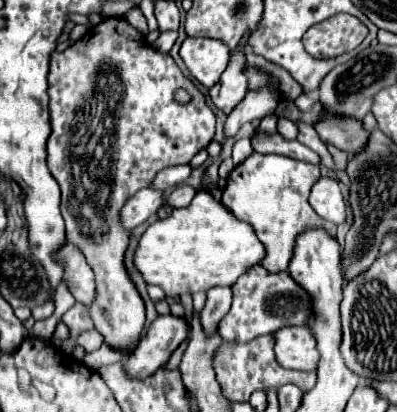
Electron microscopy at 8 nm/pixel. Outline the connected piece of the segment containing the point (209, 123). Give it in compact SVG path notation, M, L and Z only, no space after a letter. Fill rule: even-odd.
M104 18L64 52L54 50L50 56L48 96L52 124L52 134L48 138L48 168L62 190L66 240L86 256L96 274L98 294L90 306L90 316L96 324L96 330L112 348L128 352L140 340L146 318L144 302L124 264L130 232L120 228L120 208L138 190L150 186L156 178L156 172L176 164L188 164L198 150L206 148L214 138L216 116L212 108L206 106L204 94L182 74L174 58L156 50L152 44L148 46L142 32L126 18ZM180 88L190 94L188 104L176 102L174 94Z

